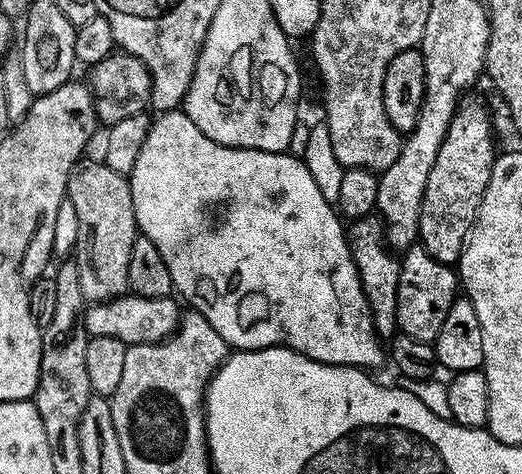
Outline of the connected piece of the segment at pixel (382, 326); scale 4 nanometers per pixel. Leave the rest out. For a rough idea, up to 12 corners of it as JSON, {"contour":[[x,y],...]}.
{"contour":[[377,214],[349,224],[350,252],[379,339],[398,331],[400,259]]}

